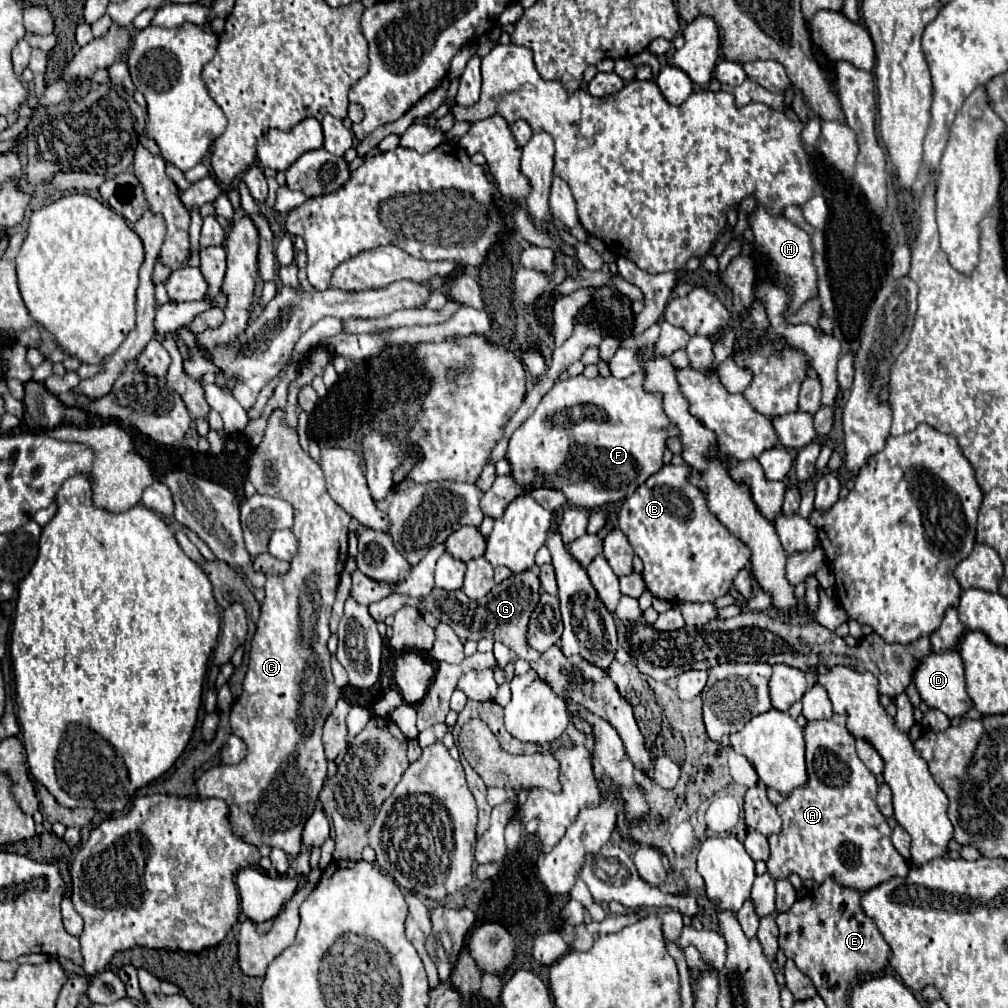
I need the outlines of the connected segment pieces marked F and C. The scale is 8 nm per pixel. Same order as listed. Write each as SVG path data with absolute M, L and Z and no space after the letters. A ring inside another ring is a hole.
M645 373L641 375L631 375L627 379L617 379L617 377L593 377L593 379L587 379L583 375L577 375L577 377L569 377L565 381L557 381L545 395L543 399L539 401L535 413L511 435L509 439L509 447L507 447L507 453L505 453L505 459L509 461L511 465L511 479L519 485L525 485L527 491L531 489L539 489L539 487L547 487L547 489L557 489L561 491L567 501L573 505L573 507L579 507L579 509L601 509L601 507L607 507L611 503L617 503L621 499L627 499L635 493L635 489L647 481L647 477L651 477L653 473L657 473L663 465L663 453L667 449L667 439L669 437L679 437L679 429L675 427L675 423L669 421L669 417L665 415L663 411L663 395L661 393L651 393L647 389L643 389L643 381L645 381Z
M273 409L273 413L267 419L267 429L263 435L263 441L257 445L257 449L251 453L249 457L249 477L247 477L253 487L257 489L257 493L261 495L271 495L271 497L279 497L285 499L287 503L293 505L295 509L295 523L291 527L293 535L297 537L299 543L299 551L295 553L295 557L291 559L291 567L287 573L283 575L269 575L267 583L265 583L265 601L261 603L261 617L257 621L257 633L251 641L251 651L249 651L249 669L247 675L243 679L243 693L237 699L237 703L231 709L231 729L233 735L241 737L247 745L247 757L233 767L219 767L219 769L209 769L205 775L201 775L201 779L197 781L197 789L199 789L199 797L201 799L209 799L209 797L217 797L223 799L229 807L229 821L233 827L233 833L243 839L245 843L251 843L255 847L261 847L263 843L269 847L277 847L283 849L287 855L297 857L297 853L301 851L301 833L303 833L303 825L309 819L309 815L315 811L315 803L319 799L319 791L327 779L327 761L325 761L325 753L323 753L323 743L321 743L321 731L323 731L323 723L327 719L327 715L333 711L337 699L339 699L339 687L333 683L333 675L331 675L331 665L329 665L329 649L327 649L327 639L329 639L329 615L331 615L331 607L335 603L335 593L339 587L339 577L347 559L347 525L351 521L351 517L329 497L327 489L325 489L325 479L321 473L321 467L317 465L317 461L311 459L311 455L307 451L303 451L303 447L299 445L299 437L297 431L291 429L285 421L283 421L283 411L281 409Z

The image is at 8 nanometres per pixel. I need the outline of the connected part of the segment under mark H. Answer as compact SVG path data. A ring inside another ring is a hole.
M757 205L757 209L751 213L749 225L751 225L751 231L755 235L755 247L761 251L761 255L765 255L769 259L771 269L775 271L777 283L781 287L787 287L787 283L791 283L793 303L787 309L787 313L795 313L805 301L815 297L817 291L819 291L817 289L817 271L815 271L815 265L813 265L811 237L803 229L793 225L789 219L771 217L761 205Z

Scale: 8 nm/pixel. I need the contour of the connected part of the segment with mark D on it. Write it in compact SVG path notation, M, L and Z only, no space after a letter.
M931 651L929 655L925 655L913 673L913 683L919 691L919 697L929 707L941 709L949 719L963 717L963 713L969 707L973 707L973 701L969 701L969 695L965 693L965 673L961 669L961 655L957 651L943 651L943 653Z

